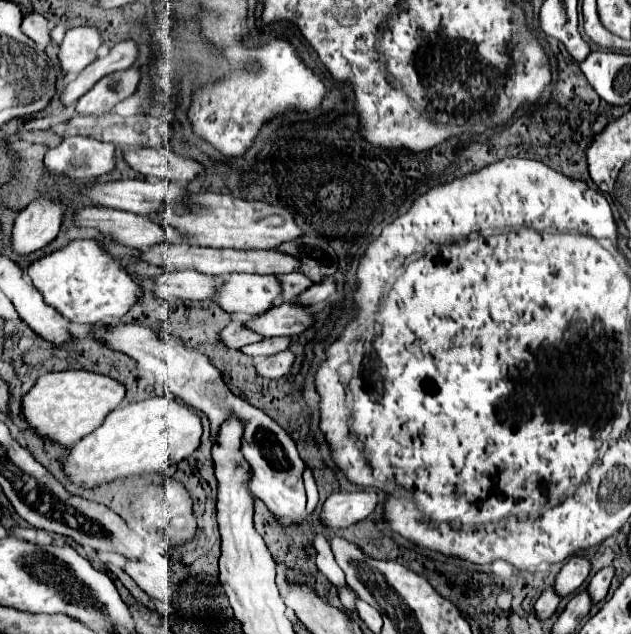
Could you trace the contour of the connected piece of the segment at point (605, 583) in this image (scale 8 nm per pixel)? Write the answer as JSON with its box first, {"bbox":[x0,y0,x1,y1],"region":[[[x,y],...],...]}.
{"bbox":[587,567,613,603],"region":[[[605,567],[593,575],[593,579],[587,585],[587,593],[591,597],[591,603],[599,603],[601,599],[605,599],[609,585],[611,585],[611,577],[613,577],[613,567]]]}

